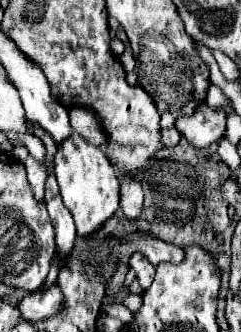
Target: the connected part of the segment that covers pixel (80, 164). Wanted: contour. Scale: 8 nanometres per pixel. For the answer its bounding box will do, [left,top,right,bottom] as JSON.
[54,133,120,237]

